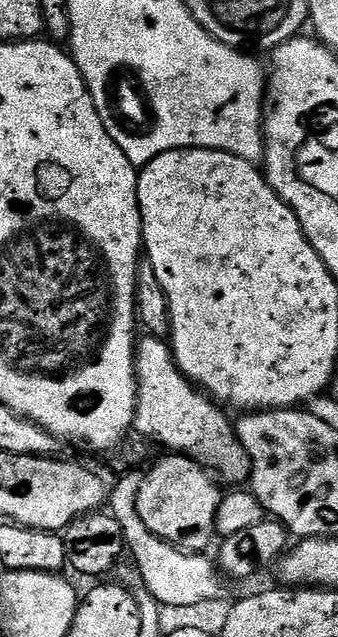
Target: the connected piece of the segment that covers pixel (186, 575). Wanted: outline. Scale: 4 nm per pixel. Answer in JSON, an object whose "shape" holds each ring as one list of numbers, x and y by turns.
{"shape":[[134,501,113,503,110,504,109,513,121,525,126,550,135,558,135,567,147,586,144,587,146,594,151,595,156,603,164,608,195,607,198,603,207,603,222,593,225,579,214,558,206,559,208,556,203,553,188,553,157,538,147,528,145,521,141,521]]}

